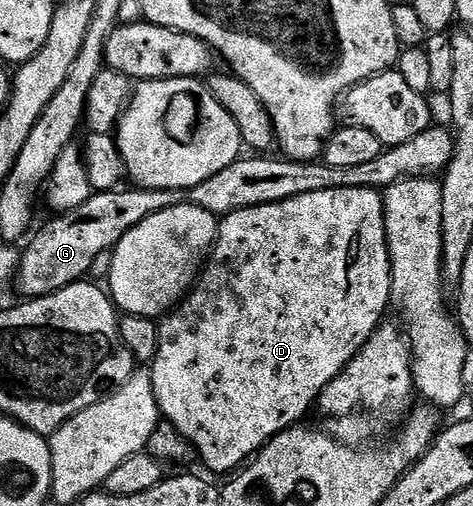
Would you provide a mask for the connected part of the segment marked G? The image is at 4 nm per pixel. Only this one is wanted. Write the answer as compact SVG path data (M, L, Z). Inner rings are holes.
M425 130L416 136L416 140L383 149L376 160L368 160L368 164L356 164L356 168L332 168L322 160L292 162L282 156L242 156L238 161L228 164L224 172L216 172L216 176L204 180L204 184L196 184L191 190L119 188L91 193L89 200L80 204L80 208L51 217L51 222L25 243L26 250L24 246L18 263L16 287L23 294L21 297L29 300L43 298L63 290L65 286L71 286L73 282L83 281L89 275L86 273L97 264L98 257L101 254L109 255L118 241L132 228L136 228L136 224L173 206L195 206L215 216L225 216L240 208L272 204L292 196L304 196L308 192L328 192L340 188L370 188L382 192L387 186L401 182L404 178L441 175L453 161L456 147L451 131L447 130Z

